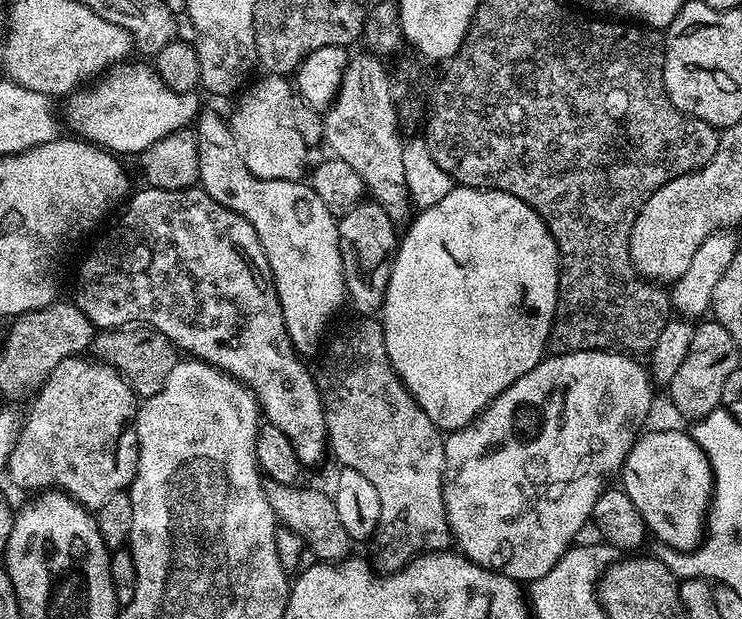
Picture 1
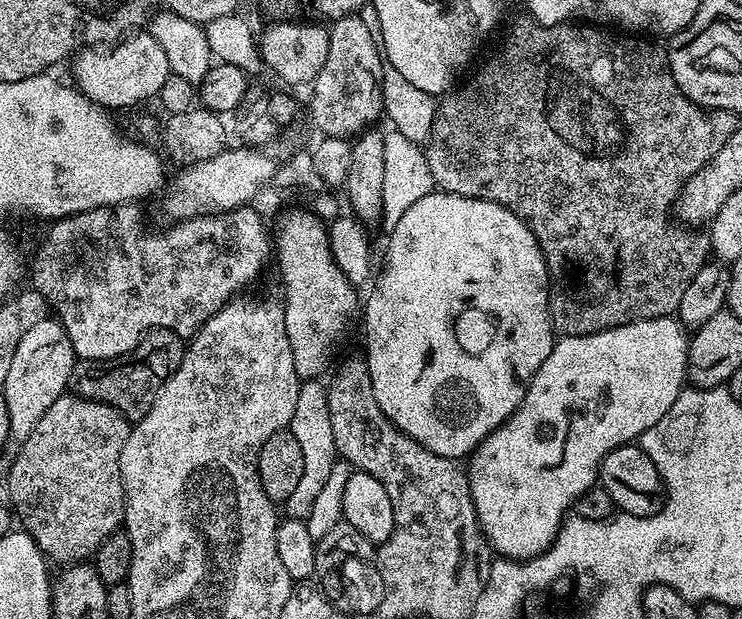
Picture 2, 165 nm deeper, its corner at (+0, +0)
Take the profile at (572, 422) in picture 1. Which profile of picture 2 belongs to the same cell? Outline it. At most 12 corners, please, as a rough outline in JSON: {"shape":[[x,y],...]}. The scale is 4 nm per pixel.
{"shape":[[675,315],[560,336],[466,464],[493,553],[552,546],[684,391]]}

